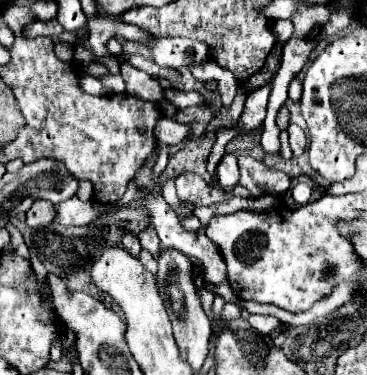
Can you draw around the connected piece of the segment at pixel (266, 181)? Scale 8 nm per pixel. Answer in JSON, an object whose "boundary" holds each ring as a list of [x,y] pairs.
{"boundary":[[[238,156],[240,166],[240,184],[252,192],[254,198],[260,196],[282,196],[288,186],[290,178],[274,168],[268,168],[266,164],[250,158],[250,156]]]}

